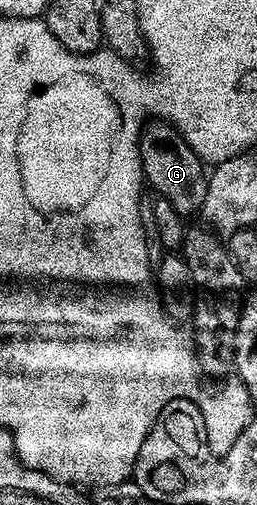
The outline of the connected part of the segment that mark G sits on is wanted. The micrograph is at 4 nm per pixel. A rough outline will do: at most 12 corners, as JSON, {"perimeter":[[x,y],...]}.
{"perimeter":[[150,120],[144,180],[182,215],[201,210],[207,169],[174,125]]}

